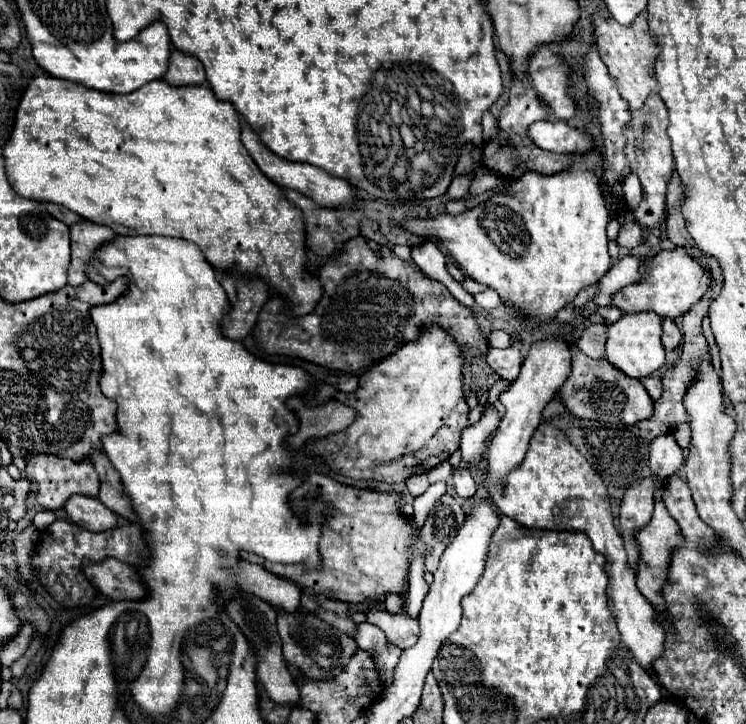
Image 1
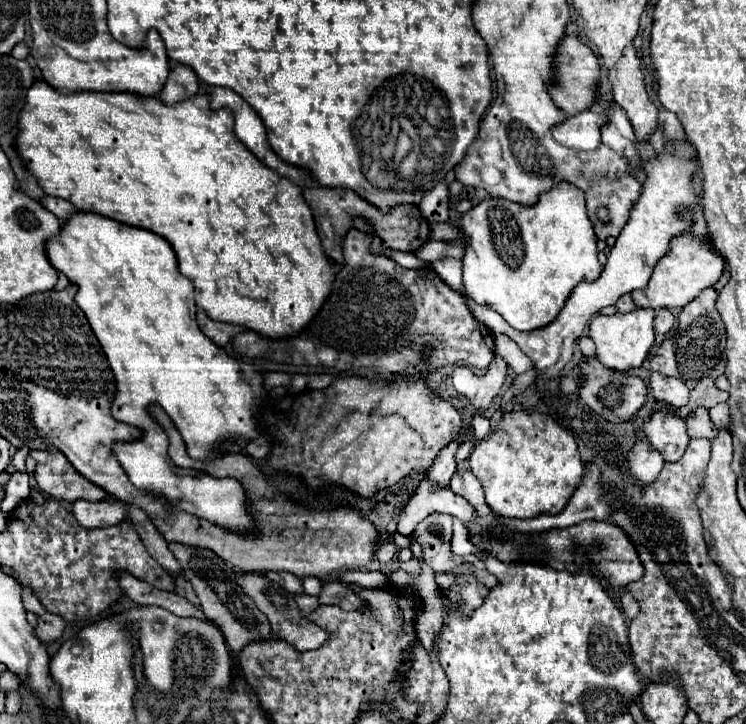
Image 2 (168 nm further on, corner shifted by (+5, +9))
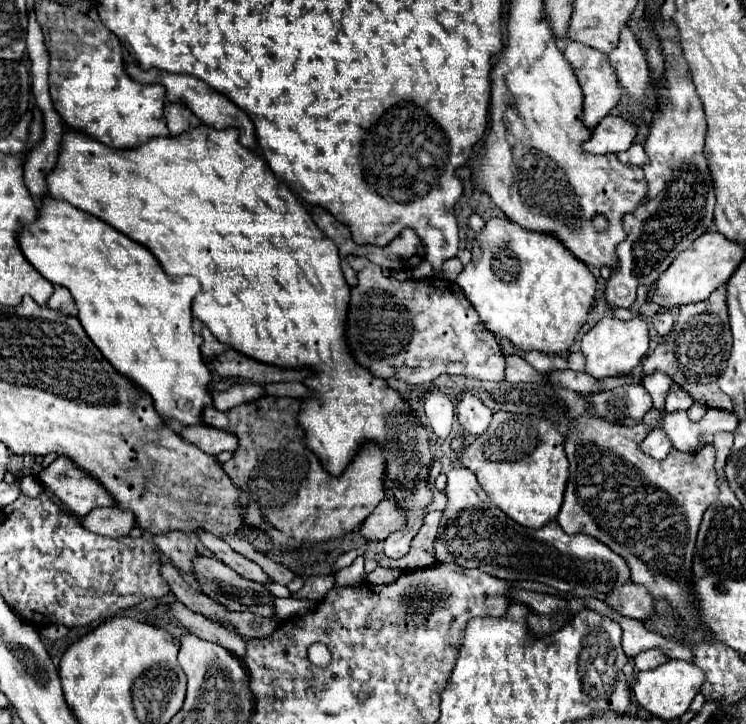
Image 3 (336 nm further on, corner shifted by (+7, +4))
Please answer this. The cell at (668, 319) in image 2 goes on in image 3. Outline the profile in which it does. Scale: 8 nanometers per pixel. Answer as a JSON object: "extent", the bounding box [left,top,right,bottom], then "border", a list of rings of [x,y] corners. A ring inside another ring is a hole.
{"extent":[652,311,674,337],"border":[[[660,311],[652,317],[652,325],[658,331],[658,335],[662,335],[662,337],[672,329],[672,323],[674,323],[674,319],[672,319],[670,311]]]}

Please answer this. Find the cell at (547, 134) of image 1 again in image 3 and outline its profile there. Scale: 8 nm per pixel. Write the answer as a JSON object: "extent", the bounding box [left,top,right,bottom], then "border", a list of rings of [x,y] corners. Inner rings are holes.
{"extent":[582,115,636,153],"border":[[[606,115],[594,129],[588,141],[582,143],[586,153],[618,153],[634,143],[636,127],[632,121],[622,117]]]}

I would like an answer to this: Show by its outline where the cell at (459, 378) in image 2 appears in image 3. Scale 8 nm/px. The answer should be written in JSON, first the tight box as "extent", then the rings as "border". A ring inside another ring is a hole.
{"extent":[456,393,492,435],"border":[[[462,393],[456,405],[458,421],[468,435],[482,435],[492,419],[492,411],[474,393]]]}

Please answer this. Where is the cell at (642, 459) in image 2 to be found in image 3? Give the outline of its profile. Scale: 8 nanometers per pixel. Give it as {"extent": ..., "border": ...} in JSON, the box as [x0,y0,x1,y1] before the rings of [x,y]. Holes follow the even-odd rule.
{"extent":[640,433,672,461],"border":[[[650,433],[642,443],[640,443],[642,453],[646,453],[648,457],[662,461],[666,459],[666,455],[670,453],[672,445],[668,443],[668,437],[664,437],[664,433]]]}

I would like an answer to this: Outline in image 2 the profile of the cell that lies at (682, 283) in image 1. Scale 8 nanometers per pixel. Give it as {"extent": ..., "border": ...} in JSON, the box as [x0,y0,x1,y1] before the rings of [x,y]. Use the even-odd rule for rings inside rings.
{"extent":[632,232,724,310],"border":[[[686,232],[672,240],[670,252],[656,264],[648,286],[632,292],[632,300],[640,308],[654,308],[654,310],[656,308],[682,308],[692,298],[696,298],[702,290],[706,290],[708,286],[714,286],[718,278],[722,276],[722,272],[724,272],[724,258],[716,250],[706,248],[702,236]]]}

